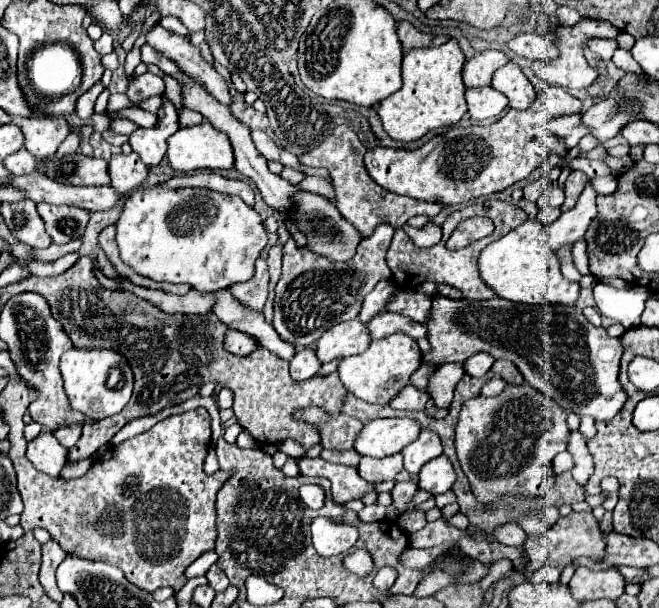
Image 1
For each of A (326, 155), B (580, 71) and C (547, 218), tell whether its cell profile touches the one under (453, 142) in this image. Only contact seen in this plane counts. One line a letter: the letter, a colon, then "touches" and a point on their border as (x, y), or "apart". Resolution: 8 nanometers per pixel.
A: touches (391, 190)
B: touches (562, 87)
C: apart

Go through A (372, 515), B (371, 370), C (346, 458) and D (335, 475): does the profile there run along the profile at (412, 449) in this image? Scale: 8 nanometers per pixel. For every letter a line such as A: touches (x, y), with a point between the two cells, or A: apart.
A: apart
B: apart
C: apart
D: apart

